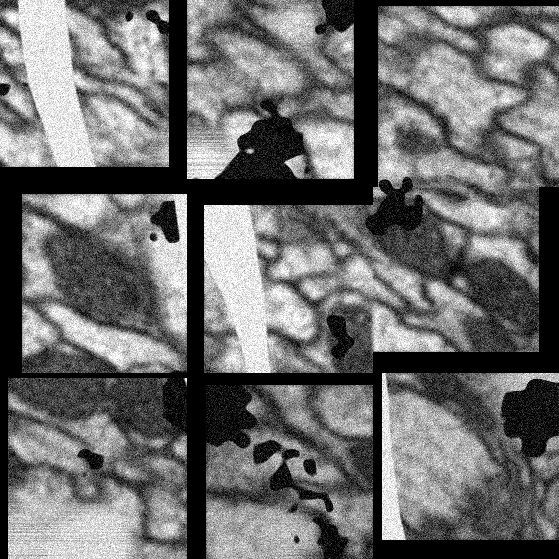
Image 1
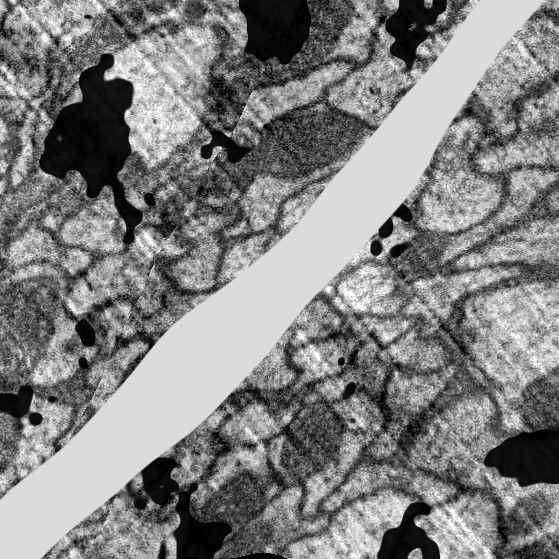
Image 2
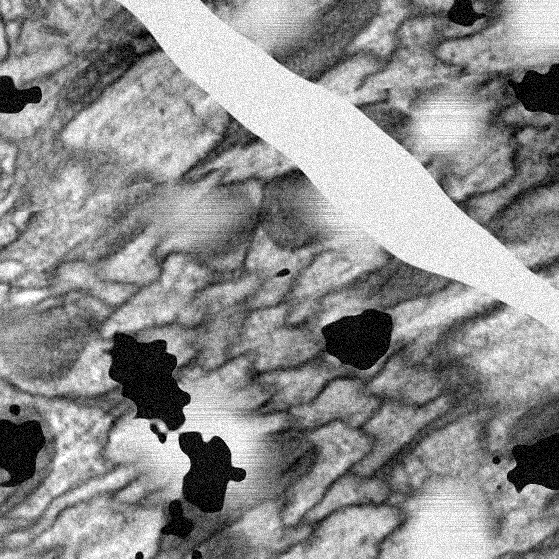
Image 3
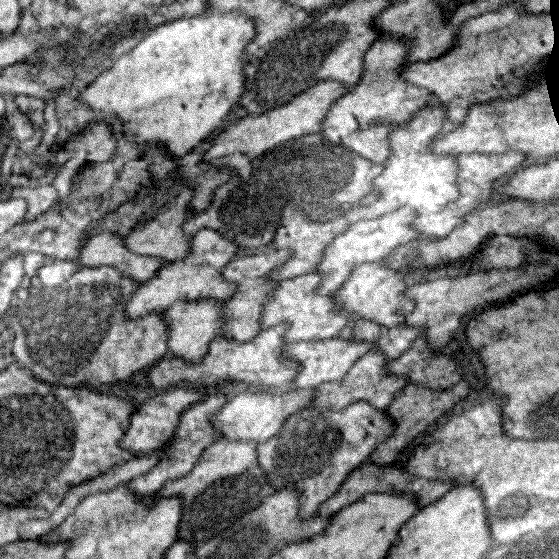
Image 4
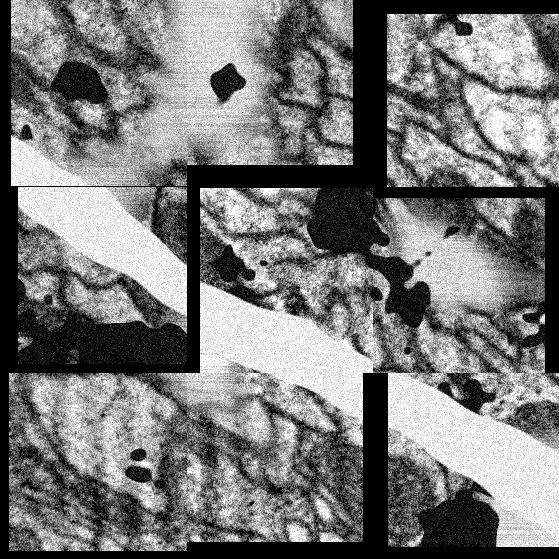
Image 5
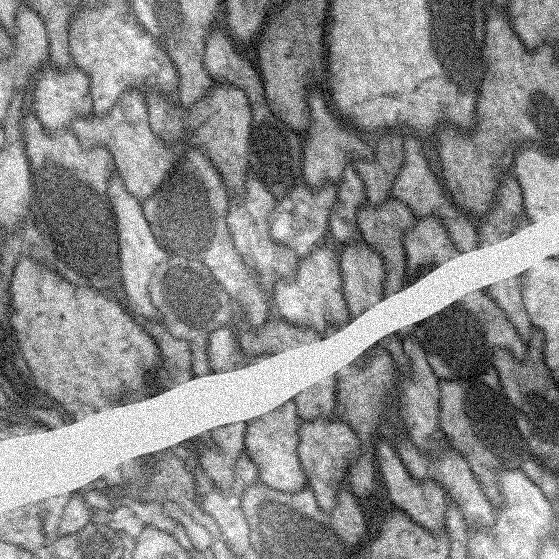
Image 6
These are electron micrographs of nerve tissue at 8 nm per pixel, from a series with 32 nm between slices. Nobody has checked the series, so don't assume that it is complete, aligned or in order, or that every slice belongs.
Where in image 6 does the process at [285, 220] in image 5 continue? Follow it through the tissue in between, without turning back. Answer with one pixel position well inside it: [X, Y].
[318, 295]

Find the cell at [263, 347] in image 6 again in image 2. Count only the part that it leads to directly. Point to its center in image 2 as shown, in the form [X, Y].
[195, 271]

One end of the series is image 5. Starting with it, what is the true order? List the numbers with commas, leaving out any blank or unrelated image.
5, 3, 4, 2, 1, 6

